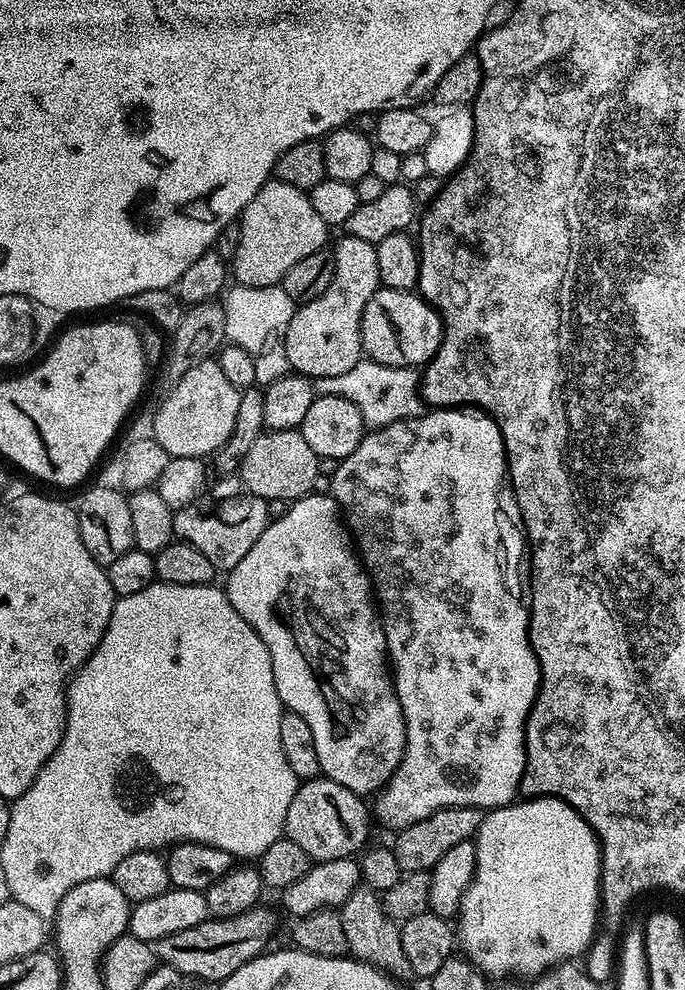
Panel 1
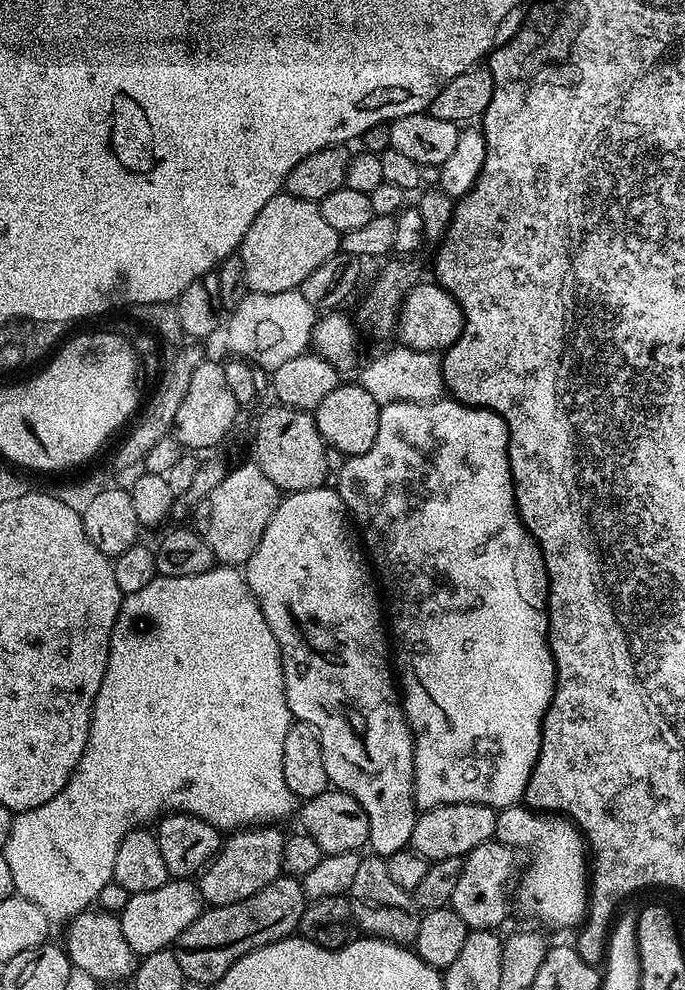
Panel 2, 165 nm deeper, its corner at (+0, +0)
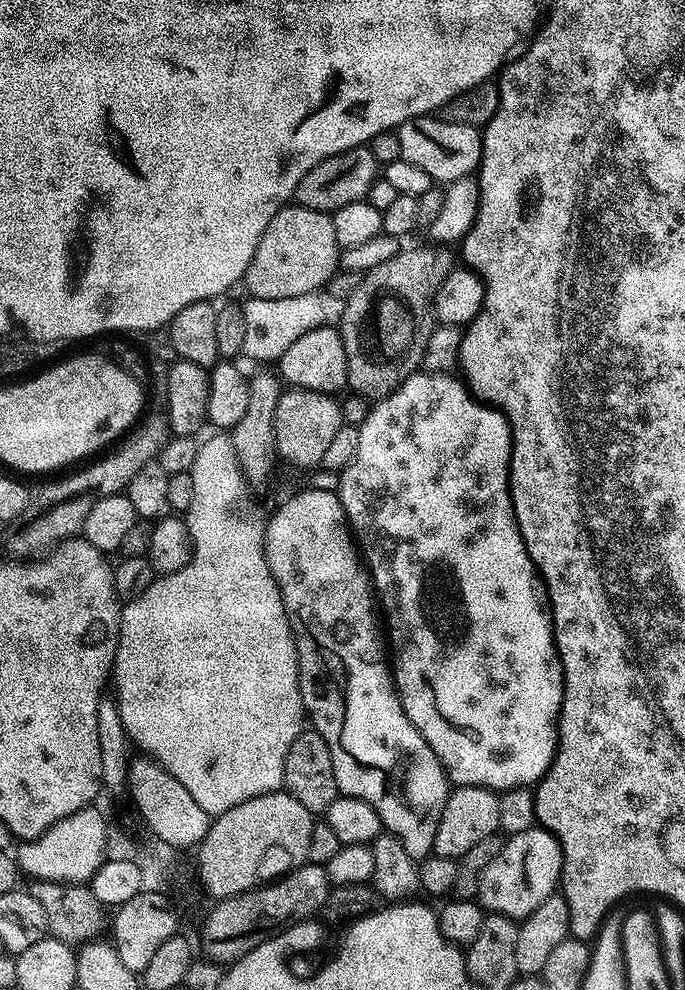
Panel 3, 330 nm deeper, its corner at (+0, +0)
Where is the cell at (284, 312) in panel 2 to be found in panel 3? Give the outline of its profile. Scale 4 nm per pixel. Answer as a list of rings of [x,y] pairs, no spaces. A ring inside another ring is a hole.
[[[320,292],[298,294],[298,298],[245,299],[246,302],[242,304],[246,318],[246,346],[243,355],[252,360],[279,361],[280,356],[290,350],[292,343],[302,338],[302,334],[329,323],[328,308],[323,299],[325,297]]]

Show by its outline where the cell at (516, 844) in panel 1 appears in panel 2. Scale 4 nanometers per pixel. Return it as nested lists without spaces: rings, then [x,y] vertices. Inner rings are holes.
[[[527,806],[501,808],[496,813],[495,839],[513,849],[528,848],[532,862],[524,876],[524,896],[528,904],[548,924],[568,928],[585,919],[590,903],[590,864],[586,859],[586,841],[579,828],[567,818],[556,814],[541,814]]]

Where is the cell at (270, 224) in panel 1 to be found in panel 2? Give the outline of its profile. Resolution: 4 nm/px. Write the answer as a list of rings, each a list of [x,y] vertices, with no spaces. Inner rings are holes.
[[[278,194],[258,210],[254,222],[250,222],[250,230],[242,238],[238,255],[242,258],[242,270],[244,271],[244,283],[253,292],[262,294],[282,294],[283,292],[295,292],[299,289],[300,284],[326,258],[330,258],[335,252],[340,251],[341,233],[334,230],[334,226],[326,223],[326,218],[322,218],[322,210],[319,203],[315,200],[306,198],[294,198],[287,194]]]

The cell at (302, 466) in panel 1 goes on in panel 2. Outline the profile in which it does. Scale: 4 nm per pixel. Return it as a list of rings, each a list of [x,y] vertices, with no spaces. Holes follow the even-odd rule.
[[[273,403],[273,408],[268,408],[256,420],[256,437],[252,440],[252,452],[254,463],[260,467],[262,474],[274,482],[274,486],[281,493],[291,494],[294,492],[305,492],[315,488],[325,487],[328,476],[328,453],[325,440],[319,433],[315,418],[311,411],[302,408],[291,408],[285,404]]]

